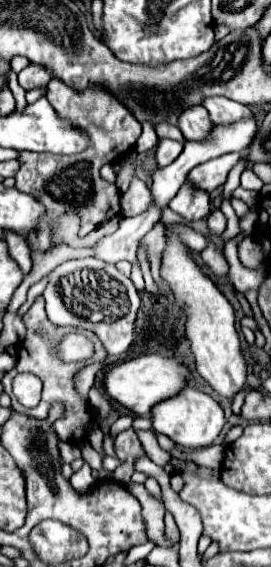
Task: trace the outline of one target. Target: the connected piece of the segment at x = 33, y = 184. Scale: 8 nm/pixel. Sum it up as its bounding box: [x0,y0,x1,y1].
[17,78,141,250]

